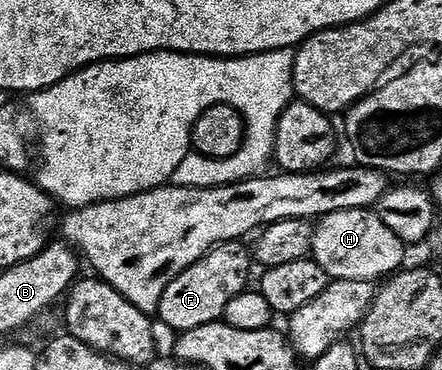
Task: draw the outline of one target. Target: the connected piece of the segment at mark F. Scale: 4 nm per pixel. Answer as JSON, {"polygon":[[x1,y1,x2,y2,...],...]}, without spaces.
{"polygon":[[240,242,217,246,194,262,194,266,178,274,178,278,174,278,174,282,170,282,162,294,158,319,166,327,173,328,176,334,223,321,226,306,249,287,248,275,254,269,254,260,244,246]]}

